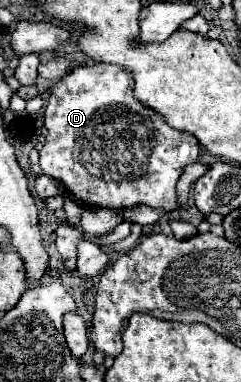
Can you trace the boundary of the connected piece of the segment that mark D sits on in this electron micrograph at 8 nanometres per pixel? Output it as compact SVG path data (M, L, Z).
M93 64L93 66L79 66L75 70L71 70L67 76L63 76L49 100L47 100L47 108L45 108L45 128L49 130L49 134L45 136L45 144L41 148L41 156L39 156L39 166L43 170L43 174L55 178L57 182L61 182L75 198L79 198L81 202L85 202L87 206L93 206L93 208L109 208L109 210L125 210L125 208L135 208L135 206L141 206L141 204L147 204L151 208L165 208L167 212L179 208L179 202L177 202L177 182L179 182L179 176L183 174L183 168L187 164L193 164L197 162L197 156L199 156L199 142L193 138L193 134L185 134L185 132L179 132L171 126L165 124L165 120L149 110L147 106L143 106L141 102L137 102L133 98L133 78L131 78L131 72L121 68L121 66L115 66L115 64Z

